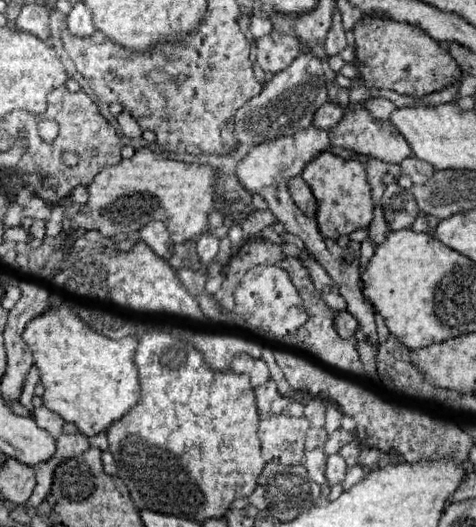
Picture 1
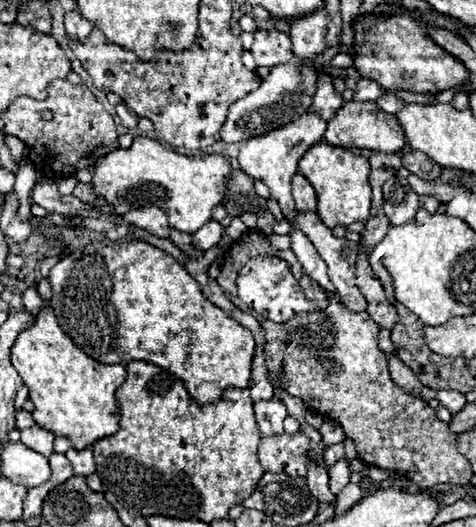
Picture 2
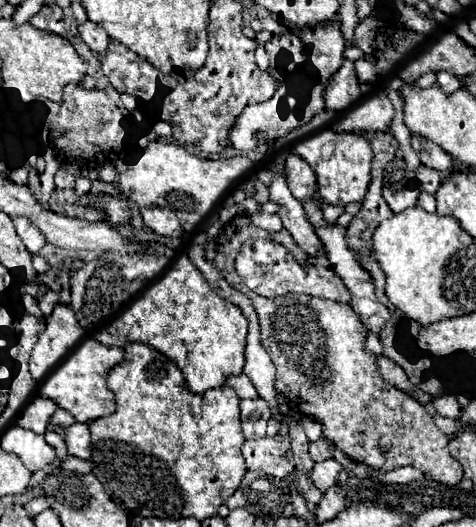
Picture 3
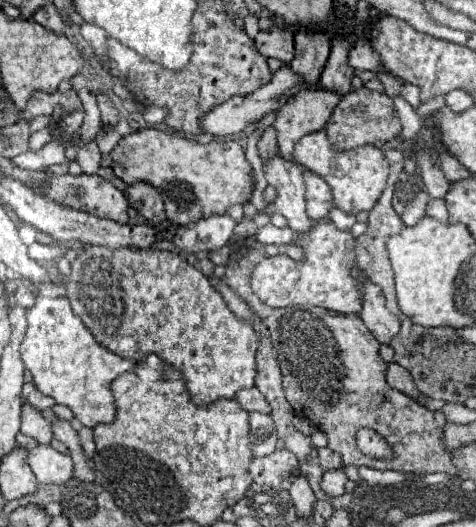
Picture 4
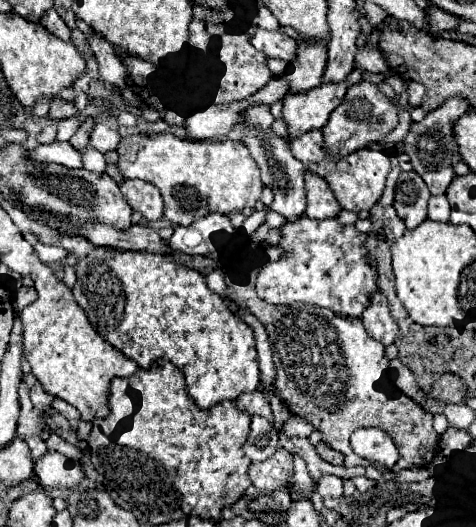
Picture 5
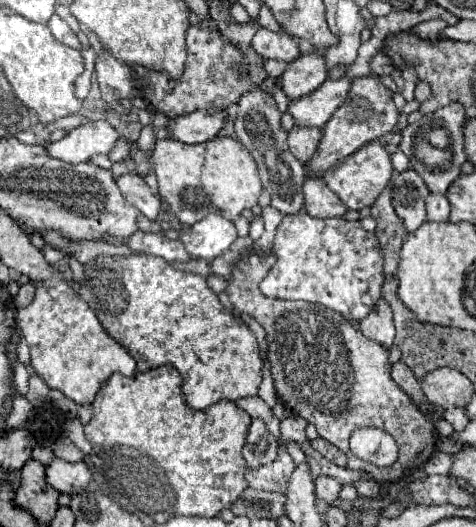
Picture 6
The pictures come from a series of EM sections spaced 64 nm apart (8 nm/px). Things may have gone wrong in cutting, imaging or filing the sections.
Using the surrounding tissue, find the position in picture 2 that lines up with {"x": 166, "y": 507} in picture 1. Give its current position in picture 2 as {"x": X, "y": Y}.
{"x": 169, "y": 511}

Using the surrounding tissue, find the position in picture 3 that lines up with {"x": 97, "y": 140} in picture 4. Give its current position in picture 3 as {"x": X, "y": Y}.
{"x": 105, "y": 150}

